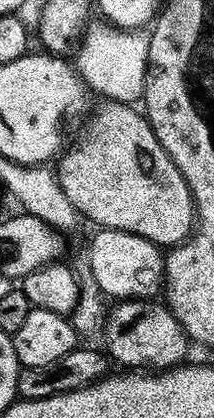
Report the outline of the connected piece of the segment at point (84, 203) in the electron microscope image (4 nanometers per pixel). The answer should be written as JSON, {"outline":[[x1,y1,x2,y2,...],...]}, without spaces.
{"outline":[[105,100,100,104,102,106,93,115,88,115,89,139,78,146,70,145,56,163,57,182,63,188,67,200,71,200,80,217,97,223,95,225,98,227,141,235,160,248,172,248,185,241,196,223,193,197,179,168,171,160,171,156,167,156,155,132,149,127,148,118,140,109,123,102]]}

